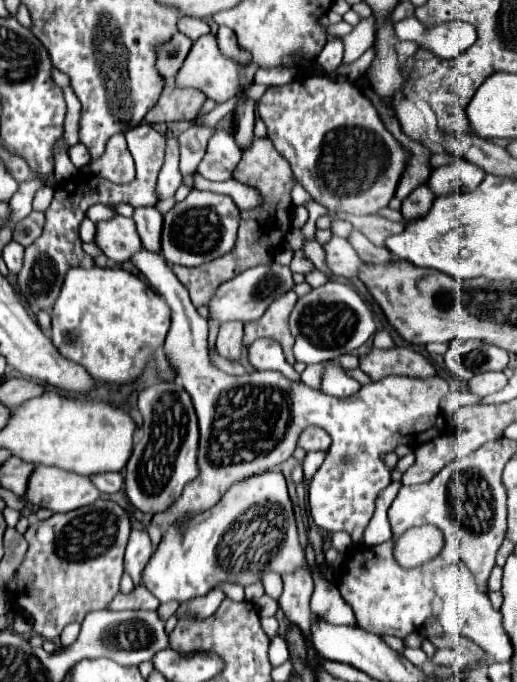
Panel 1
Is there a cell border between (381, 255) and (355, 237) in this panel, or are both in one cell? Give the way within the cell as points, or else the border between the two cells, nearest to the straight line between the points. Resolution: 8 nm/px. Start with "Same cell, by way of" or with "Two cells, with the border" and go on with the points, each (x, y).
Same cell, by way of (368, 249)

